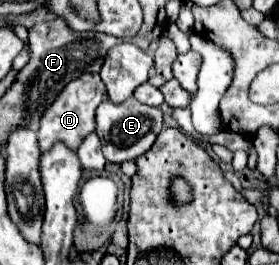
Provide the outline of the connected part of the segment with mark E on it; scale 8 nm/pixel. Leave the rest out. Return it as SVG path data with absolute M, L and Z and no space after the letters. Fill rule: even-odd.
M127 98L121 104L113 104L111 100L101 102L97 108L97 134L103 144L103 154L109 162L123 164L127 160L135 160L143 156L155 142L163 128L163 112L159 106L147 106L137 102L135 98Z

